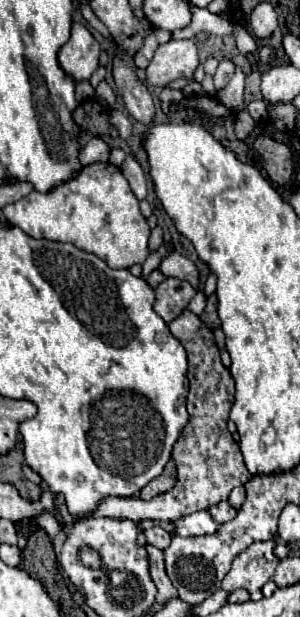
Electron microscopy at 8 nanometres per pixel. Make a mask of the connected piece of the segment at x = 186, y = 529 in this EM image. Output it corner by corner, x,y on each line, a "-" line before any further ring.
208,512
188,514
188,516
182,516
182,518
174,520
172,524
174,524
172,536
202,536
202,534
216,532
218,526
220,526
214,520
210,520

